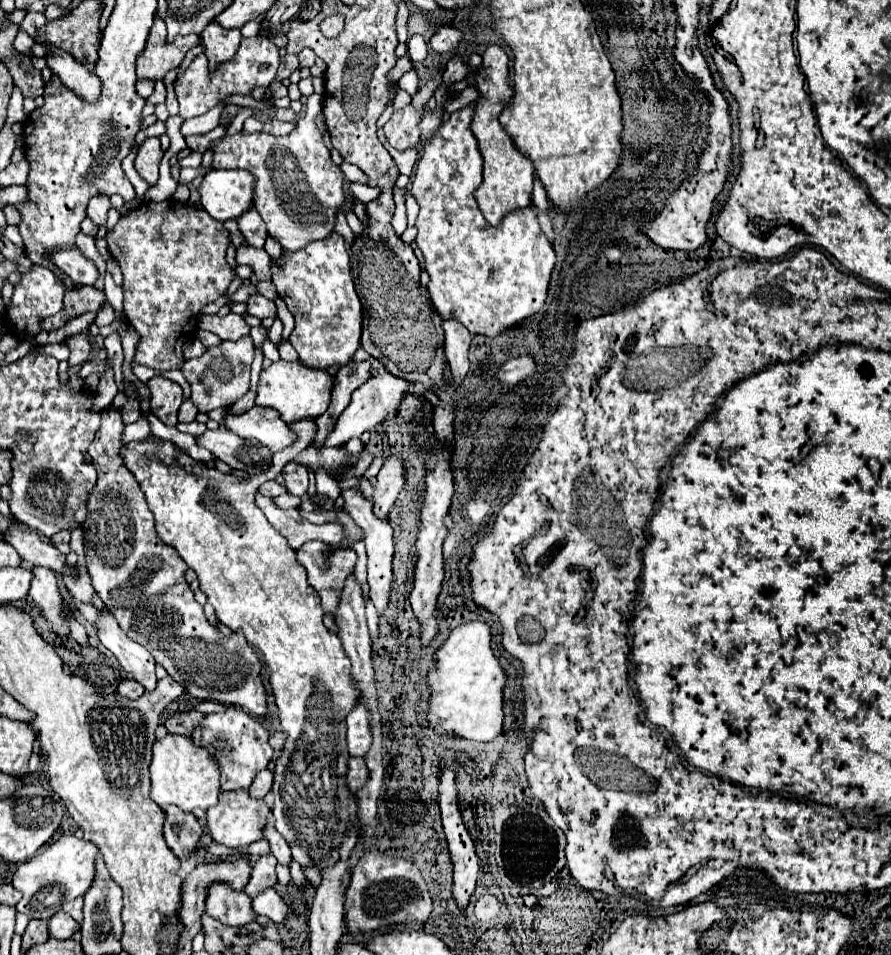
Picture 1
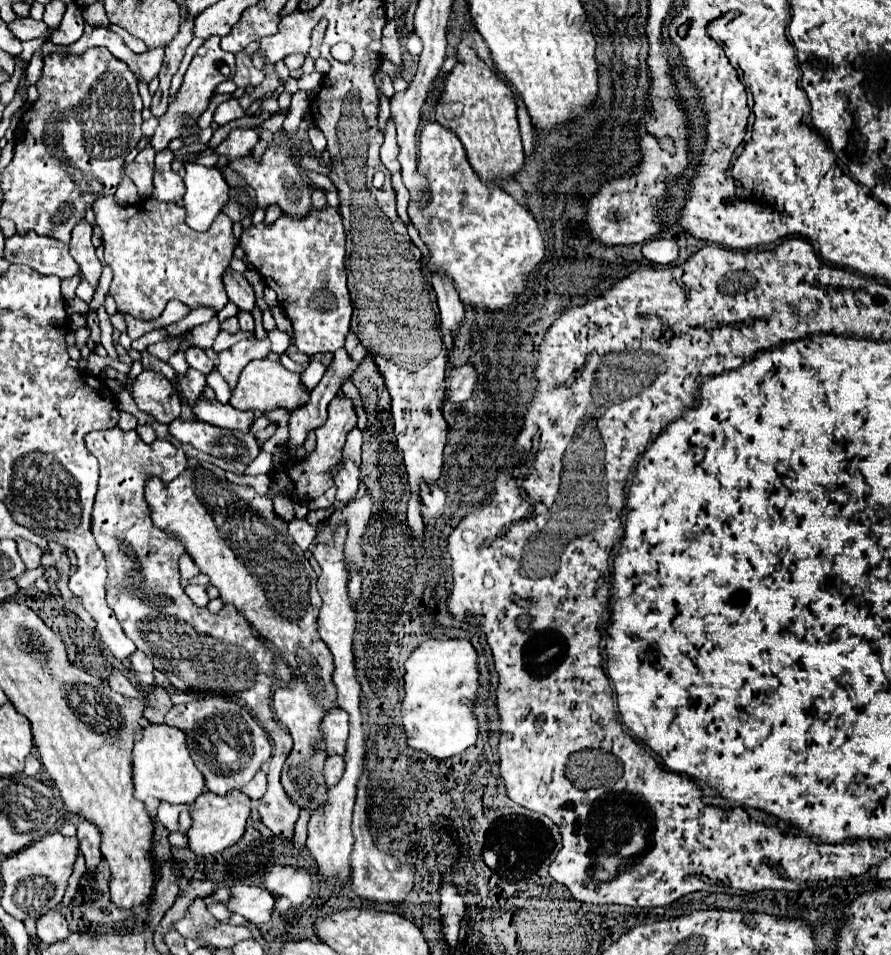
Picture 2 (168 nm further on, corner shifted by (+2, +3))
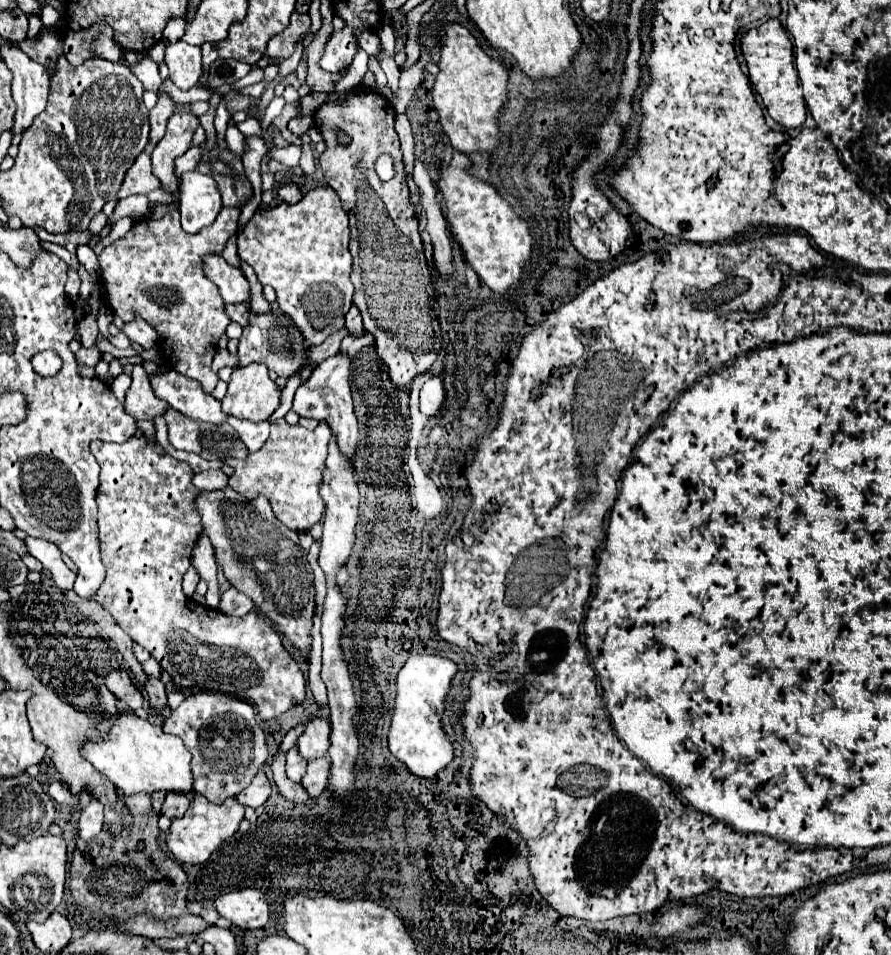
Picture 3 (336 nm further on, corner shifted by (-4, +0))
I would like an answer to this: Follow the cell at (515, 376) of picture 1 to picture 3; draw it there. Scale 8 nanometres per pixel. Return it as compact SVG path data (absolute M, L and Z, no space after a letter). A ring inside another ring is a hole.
M429 377L419 389L419 411L427 417L435 417L443 403L443 377Z

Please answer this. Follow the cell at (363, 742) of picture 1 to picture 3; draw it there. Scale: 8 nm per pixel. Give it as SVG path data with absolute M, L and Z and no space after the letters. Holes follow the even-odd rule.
M313 719L305 725L303 733L299 735L295 747L299 751L299 755L303 755L303 759L317 759L317 757L325 757L327 749L329 749L329 737L331 737L331 725L327 719Z

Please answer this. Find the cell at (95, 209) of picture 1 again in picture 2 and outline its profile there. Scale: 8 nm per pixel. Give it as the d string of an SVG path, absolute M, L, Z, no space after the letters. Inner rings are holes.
M103 196L101 200L93 202L91 210L95 214L95 224L103 232L105 262L113 270L111 294L117 302L119 312L127 312L139 320L155 320L165 310L165 304L173 298L181 300L189 308L213 306L221 310L227 304L221 276L229 268L233 250L237 246L237 240L233 236L233 222L227 215L219 214L207 232L193 232L185 224L185 208L175 202L159 202L153 198L145 198L123 208L115 202L113 196Z

